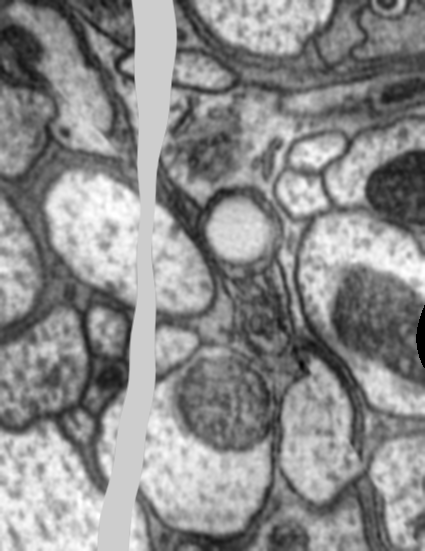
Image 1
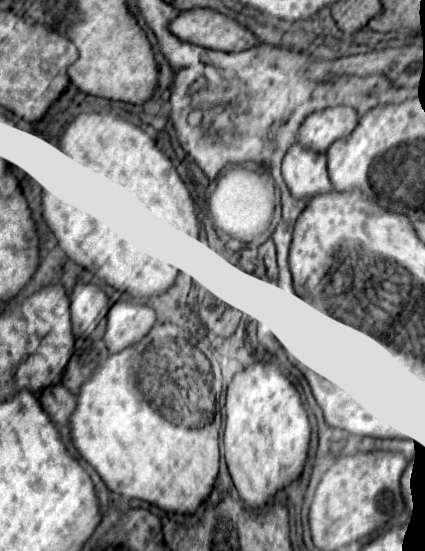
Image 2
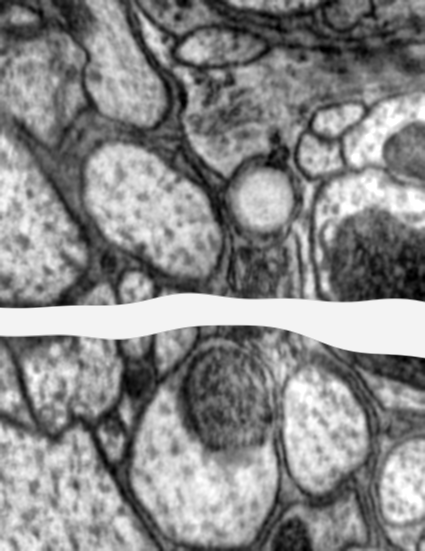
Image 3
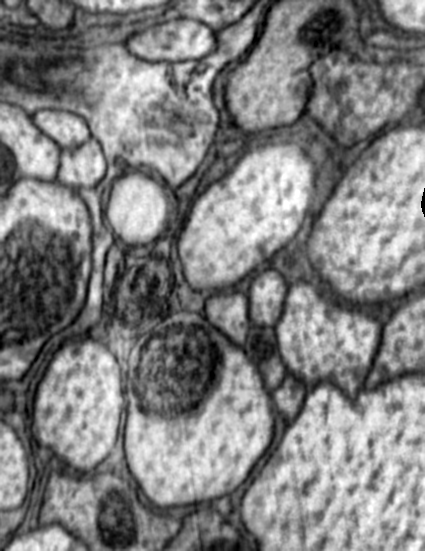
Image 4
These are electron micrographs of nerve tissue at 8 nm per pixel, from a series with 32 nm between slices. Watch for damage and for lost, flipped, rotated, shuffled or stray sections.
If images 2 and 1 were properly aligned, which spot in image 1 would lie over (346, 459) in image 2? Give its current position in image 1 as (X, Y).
(392, 441)

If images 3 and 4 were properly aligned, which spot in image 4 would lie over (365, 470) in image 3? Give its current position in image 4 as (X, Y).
(40, 448)

